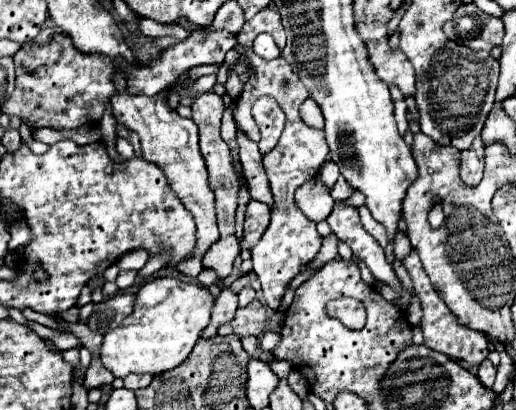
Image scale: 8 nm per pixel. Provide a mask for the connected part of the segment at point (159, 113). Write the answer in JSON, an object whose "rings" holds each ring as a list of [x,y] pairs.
{"rings":[[[116,70],[112,80],[116,84],[116,94],[112,94],[110,104],[114,110],[116,122],[124,124],[126,128],[134,130],[140,136],[144,160],[154,162],[156,166],[162,168],[162,172],[166,174],[166,178],[170,182],[170,188],[178,194],[178,198],[182,200],[186,210],[190,210],[190,214],[196,220],[196,246],[186,260],[176,264],[178,272],[196,278],[202,270],[204,252],[210,248],[210,244],[214,244],[218,240],[214,196],[212,196],[212,190],[208,188],[206,164],[204,164],[204,158],[202,158],[200,146],[198,146],[198,126],[192,120],[178,116],[178,112],[168,106],[168,90],[160,92],[158,96],[130,94],[126,90],[126,76],[122,70]]]}

